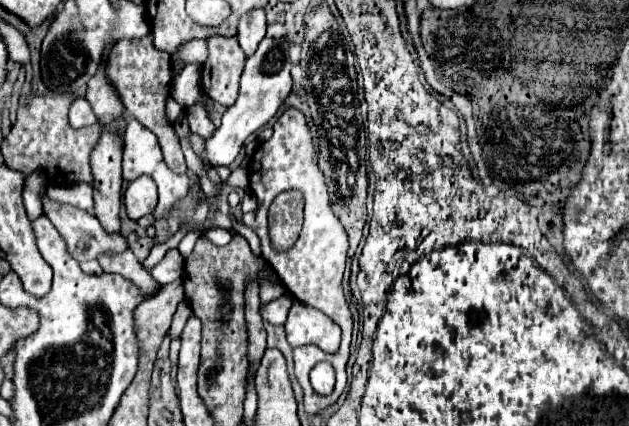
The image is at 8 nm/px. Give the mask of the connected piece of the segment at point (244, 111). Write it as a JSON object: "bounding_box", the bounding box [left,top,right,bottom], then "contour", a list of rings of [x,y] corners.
{"bounding_box":[205,38,293,166],"contour":[[[265,38],[259,44],[257,52],[247,58],[237,102],[231,108],[227,108],[221,126],[215,130],[211,138],[205,140],[205,156],[209,158],[211,166],[229,166],[237,158],[239,148],[243,146],[247,136],[265,126],[275,116],[283,100],[289,96],[293,62],[287,56],[287,48],[289,48],[287,38]]]}

